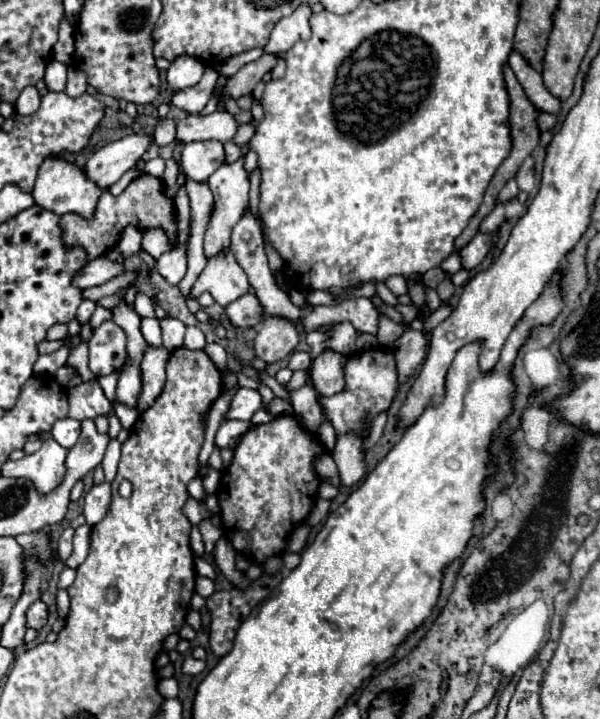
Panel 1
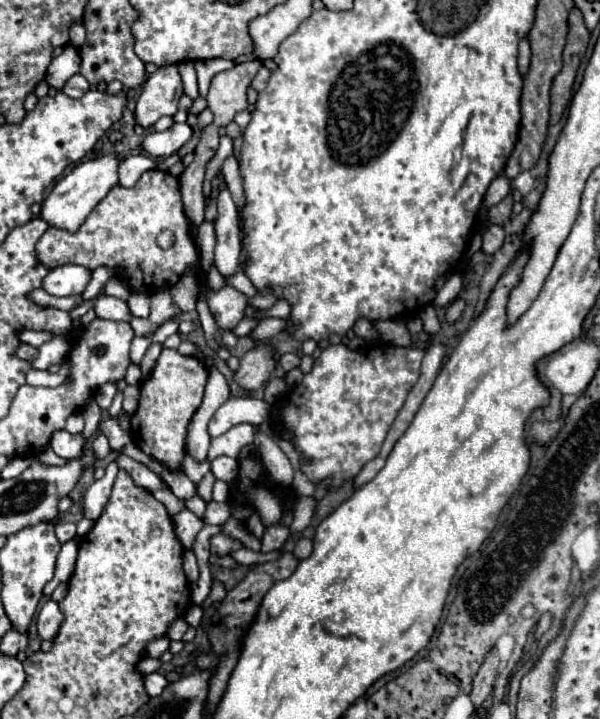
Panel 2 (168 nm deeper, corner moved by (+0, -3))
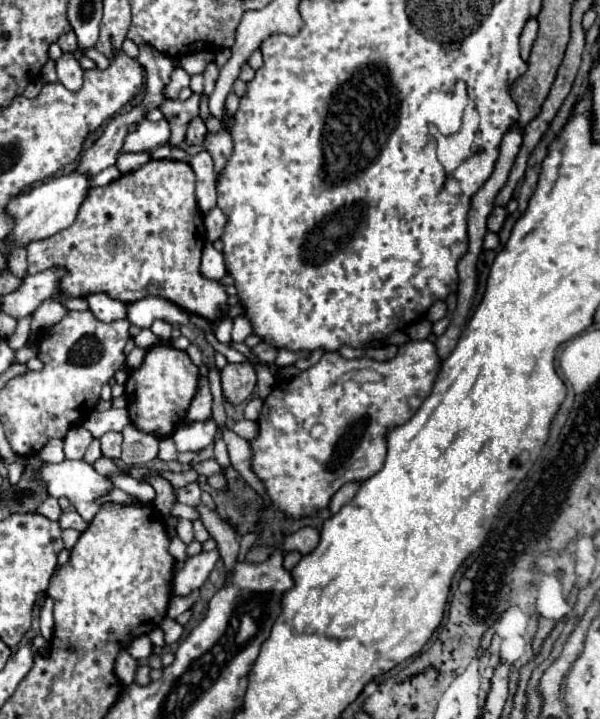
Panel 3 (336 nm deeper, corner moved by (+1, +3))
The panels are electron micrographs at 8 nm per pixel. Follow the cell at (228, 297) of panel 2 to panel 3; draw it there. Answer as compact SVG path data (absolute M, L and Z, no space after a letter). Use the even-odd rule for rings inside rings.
M150 159L140 169L132 171L132 173L126 173L120 179L116 179L116 181L104 185L104 187L92 187L88 191L88 197L84 199L84 203L80 205L76 221L68 229L56 233L54 237L30 243L30 247L26 249L28 251L28 273L34 275L34 273L40 273L40 271L50 269L50 267L62 267L66 271L66 275L60 279L60 291L66 293L68 297L70 295L72 297L88 297L92 293L106 293L108 297L118 299L120 303L134 303L134 301L140 301L140 299L152 295L152 297L162 297L162 299L172 301L174 305L178 305L186 313L194 313L194 315L200 315L208 321L214 321L218 311L228 309L226 307L226 297L228 295L218 281L210 281L210 279L202 277L202 273L198 269L198 251L204 247L204 241L206 241L206 229L204 229L204 221L202 221L202 211L198 209L198 203L196 203L196 197L194 197L194 171L192 171L192 167L184 161L174 161L174 159Z

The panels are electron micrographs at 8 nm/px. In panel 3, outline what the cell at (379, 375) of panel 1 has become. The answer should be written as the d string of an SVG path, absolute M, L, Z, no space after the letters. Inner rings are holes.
M410 341L398 349L398 355L392 361L374 361L368 357L362 359L344 359L338 353L324 353L320 363L300 373L294 379L280 381L274 385L270 395L264 399L262 413L258 417L258 435L250 439L252 447L252 471L264 483L266 495L272 505L280 509L288 519L310 517L320 509L328 507L330 497L338 491L332 489L334 483L348 481L366 481L378 473L386 459L386 433L392 427L406 423L422 401L432 391L432 385L440 371L440 357L432 341ZM354 369L374 369L384 375L378 383L358 383L358 381L340 381L340 377Z

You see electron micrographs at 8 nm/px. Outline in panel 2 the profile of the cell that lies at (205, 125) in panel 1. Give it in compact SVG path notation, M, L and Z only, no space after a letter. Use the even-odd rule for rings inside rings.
M173 123L163 133L151 133L143 141L143 149L153 157L169 157L175 155L189 139L193 137L193 129L187 123Z

